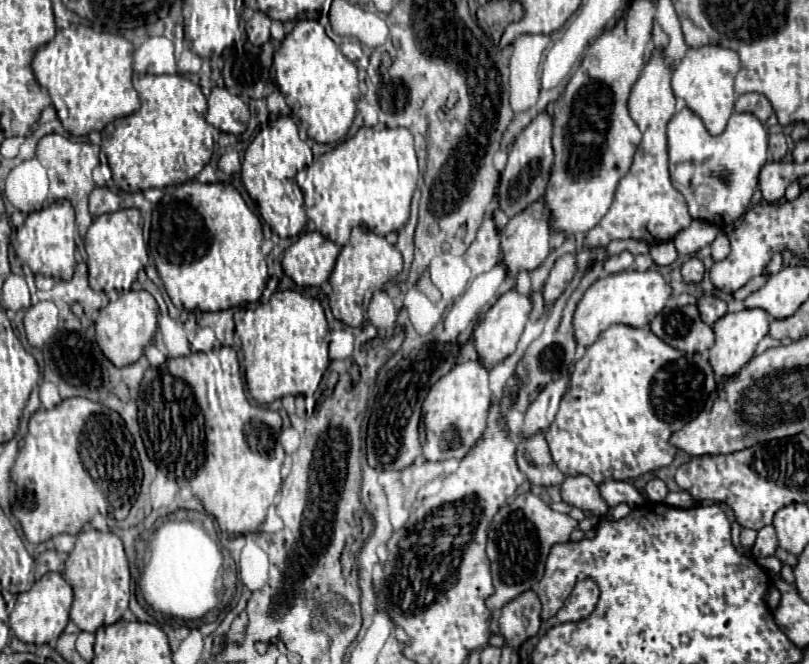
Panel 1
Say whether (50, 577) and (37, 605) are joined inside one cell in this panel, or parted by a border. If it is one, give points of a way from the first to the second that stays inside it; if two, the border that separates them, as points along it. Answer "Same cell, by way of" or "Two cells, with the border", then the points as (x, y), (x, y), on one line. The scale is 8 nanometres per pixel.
Same cell, by way of (50, 590)

